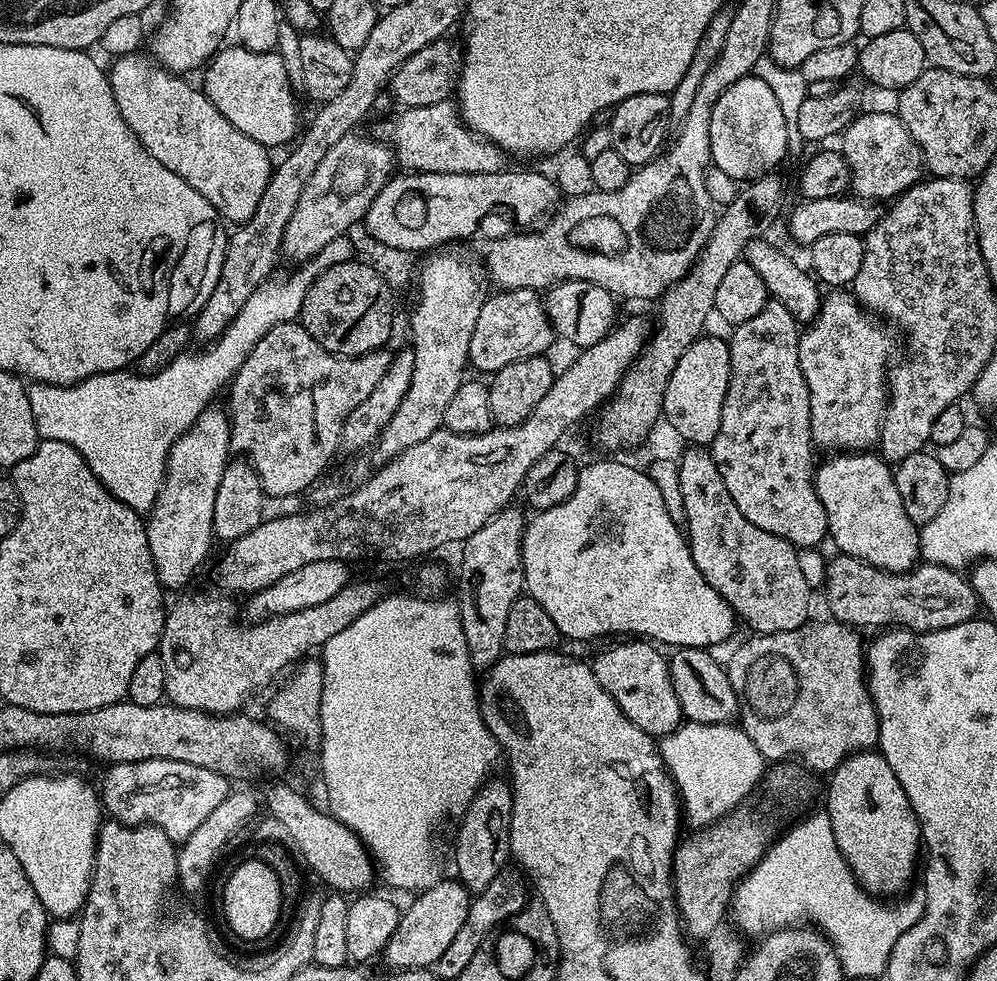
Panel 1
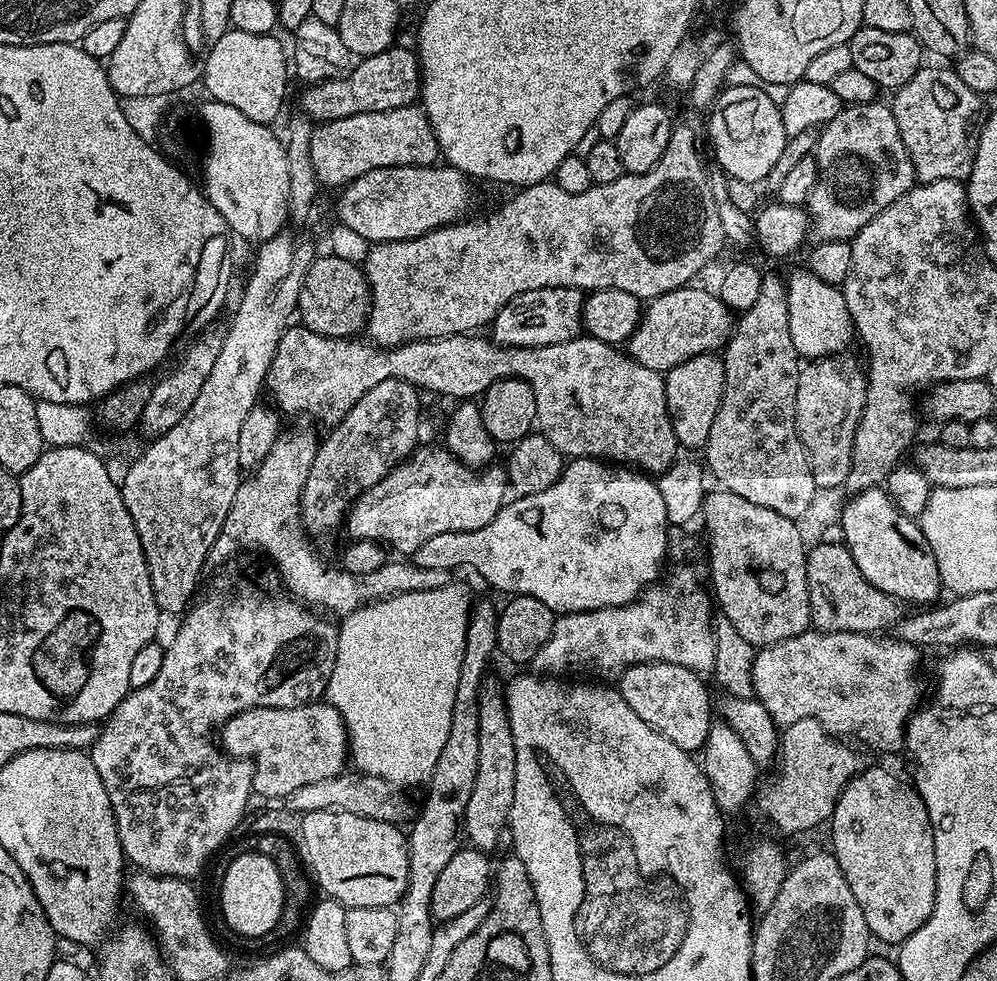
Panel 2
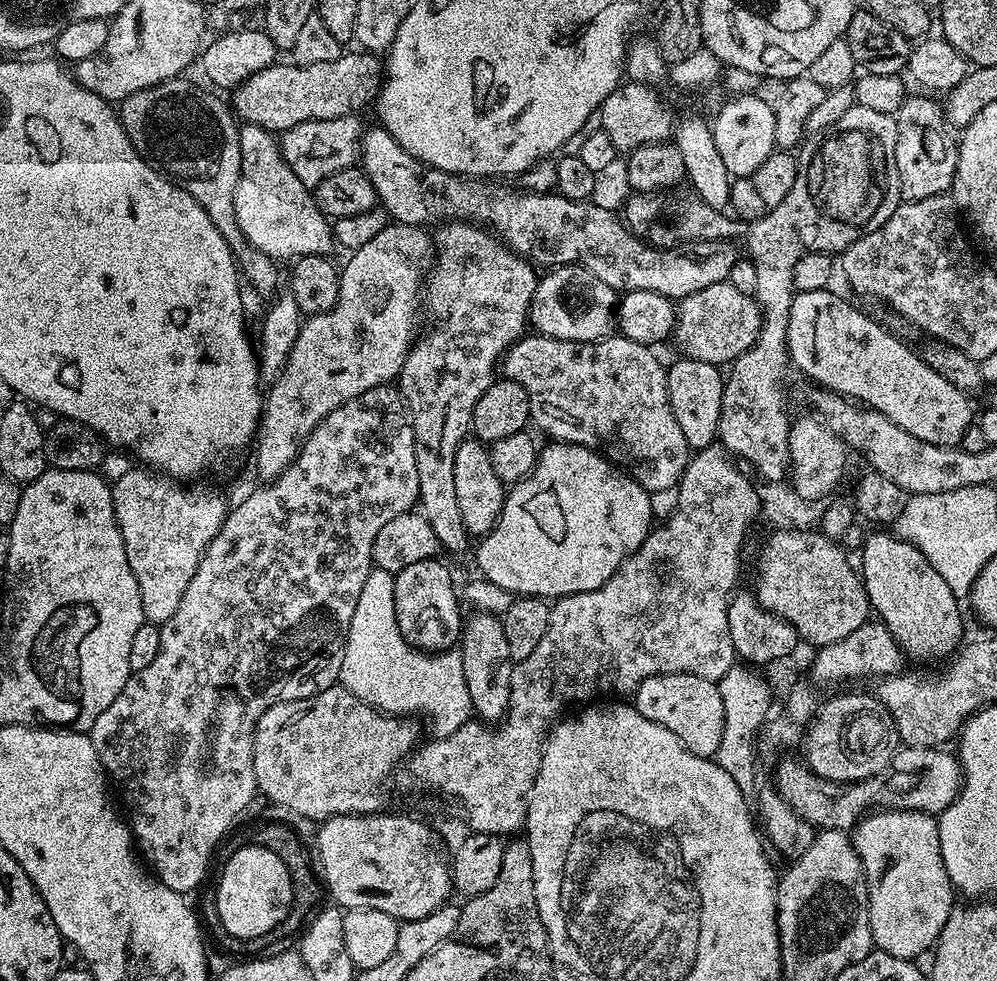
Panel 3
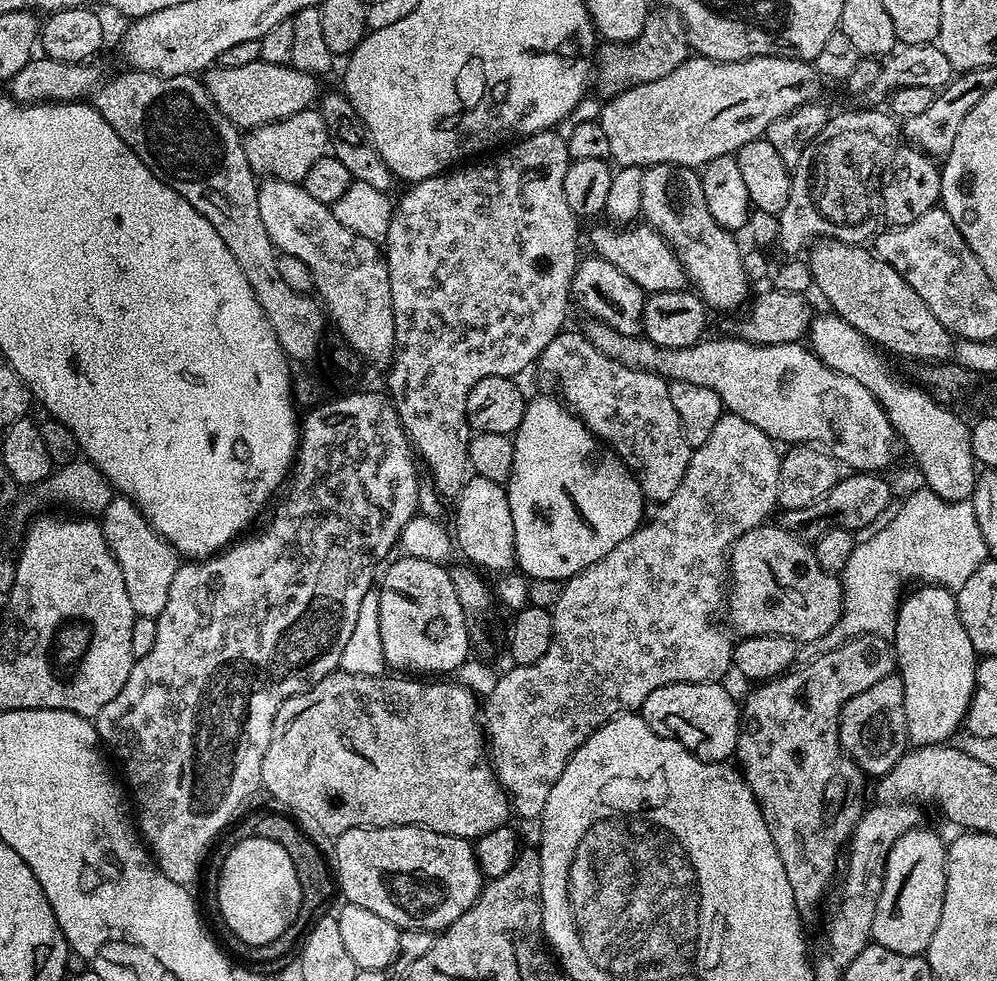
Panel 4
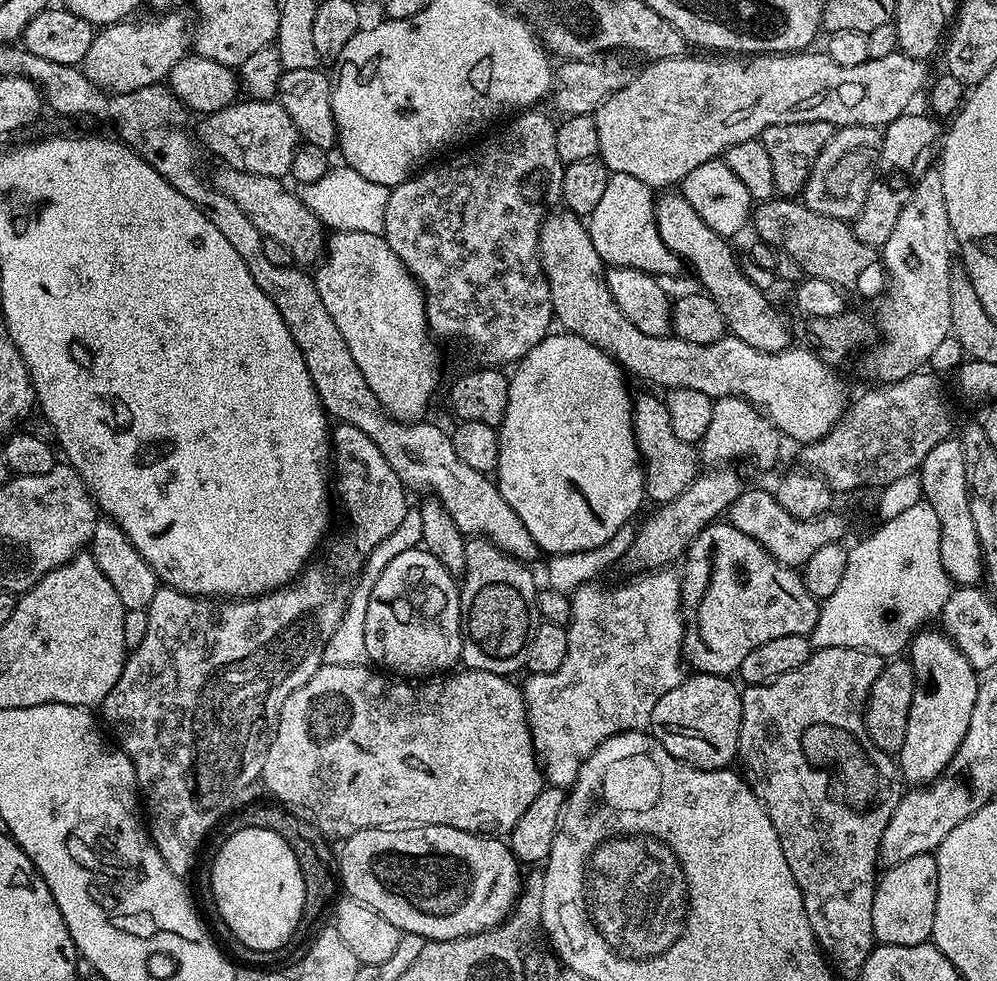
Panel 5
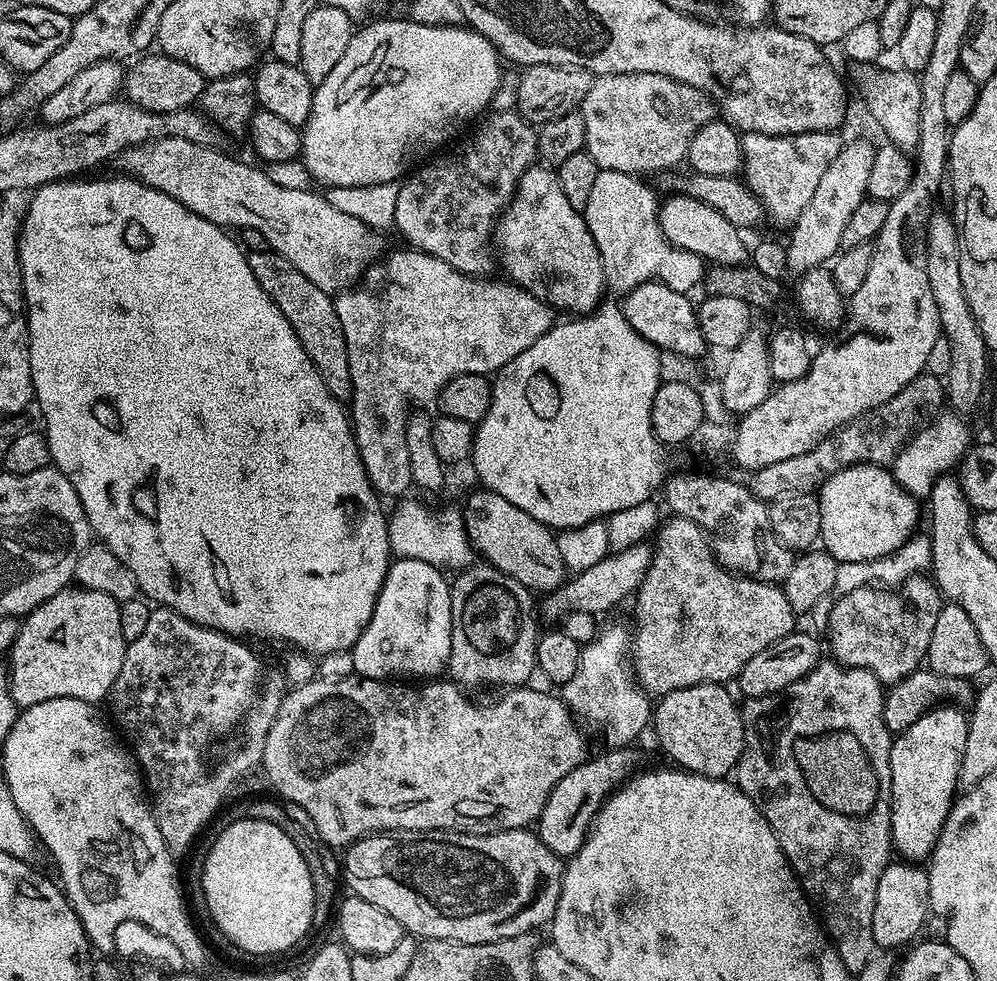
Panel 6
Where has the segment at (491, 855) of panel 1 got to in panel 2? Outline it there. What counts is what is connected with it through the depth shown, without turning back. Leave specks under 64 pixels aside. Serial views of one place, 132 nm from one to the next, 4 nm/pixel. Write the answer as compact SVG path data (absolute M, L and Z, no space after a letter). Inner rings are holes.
M493 678L480 685L478 698L478 778L474 778L474 790L470 802L466 802L463 835L467 843L479 852L495 853L500 835L505 835L510 806L514 802L514 774L516 751L514 734L510 730L508 707L504 701L505 689Z

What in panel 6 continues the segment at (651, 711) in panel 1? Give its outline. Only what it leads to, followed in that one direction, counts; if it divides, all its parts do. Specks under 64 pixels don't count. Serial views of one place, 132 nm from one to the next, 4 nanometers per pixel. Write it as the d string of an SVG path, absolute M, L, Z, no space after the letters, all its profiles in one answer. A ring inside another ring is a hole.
M695 684L659 697L654 704L654 728L660 748L673 765L698 776L724 778L746 751L745 717L724 684Z

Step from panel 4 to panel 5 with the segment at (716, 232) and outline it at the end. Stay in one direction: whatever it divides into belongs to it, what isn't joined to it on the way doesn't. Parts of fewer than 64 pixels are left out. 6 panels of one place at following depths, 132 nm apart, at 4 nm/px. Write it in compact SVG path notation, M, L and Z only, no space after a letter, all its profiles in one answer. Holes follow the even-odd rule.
M668 190L655 201L656 224L662 242L677 253L689 268L696 271L699 287L722 310L727 331L737 336L746 346L754 346L759 352L781 352L789 347L788 328L771 304L769 293L758 290L750 278L746 278L741 261L736 261L727 239L716 233L698 216L690 202L679 191Z

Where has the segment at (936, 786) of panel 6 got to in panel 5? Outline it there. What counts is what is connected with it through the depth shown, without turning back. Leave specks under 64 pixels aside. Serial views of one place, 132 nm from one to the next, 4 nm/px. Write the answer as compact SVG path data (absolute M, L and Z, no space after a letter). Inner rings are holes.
M940 630L928 631L917 632L906 649L914 687L906 734L898 753L898 772L912 786L931 784L942 775L950 758L954 758L958 746L962 746L962 738L966 738L974 698L978 698L981 686L976 669L966 662L966 656L951 638Z

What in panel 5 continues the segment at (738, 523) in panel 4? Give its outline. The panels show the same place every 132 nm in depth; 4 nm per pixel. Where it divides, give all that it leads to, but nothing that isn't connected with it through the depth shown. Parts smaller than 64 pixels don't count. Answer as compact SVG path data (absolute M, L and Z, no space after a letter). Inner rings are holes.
M739 396L713 399L710 426L698 445L698 456L708 466L728 466L731 460L753 460L760 468L772 468L780 456L781 433L760 409ZM644 570L636 574L633 580L626 581L621 588L599 588L598 585L599 583L596 582L586 583L570 596L571 608L566 623L568 645L562 666L558 666L558 670L554 670L550 674L529 675L528 681L522 684L524 705L528 711L528 728L532 731L532 744L536 748L538 763L543 771L544 779L553 788L571 789L572 783L578 778L578 770L584 765L586 758L590 758L590 754L594 754L594 750L598 750L598 746L602 746L602 742L623 732L639 732L647 729L650 725L652 707L656 705L658 698L662 698L662 694L674 690L674 686L678 686L686 678L686 672L680 669L684 651L685 625L680 603L680 576L672 573L672 570Z

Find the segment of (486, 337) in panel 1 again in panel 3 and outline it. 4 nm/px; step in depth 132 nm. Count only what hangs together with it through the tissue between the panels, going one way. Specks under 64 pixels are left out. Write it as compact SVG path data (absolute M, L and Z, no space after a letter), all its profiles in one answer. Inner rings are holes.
M561 264L545 272L539 277L530 309L531 327L539 335L570 342L590 342L613 335L618 311L618 293L614 289L577 264Z

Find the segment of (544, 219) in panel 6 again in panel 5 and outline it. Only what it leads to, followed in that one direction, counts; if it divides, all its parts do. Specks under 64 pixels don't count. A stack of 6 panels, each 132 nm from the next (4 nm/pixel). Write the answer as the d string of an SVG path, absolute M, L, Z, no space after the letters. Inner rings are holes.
M556 211L540 227L540 269L548 283L552 315L563 331L586 338L586 342L601 348L629 377L637 376L663 390L685 388L713 398L739 396L748 400L767 416L777 432L797 440L800 446L823 438L843 417L846 400L844 404L844 388L839 378L807 347L759 352L731 334L709 344L686 342L675 334L642 334L618 310L618 302L614 302L604 281L606 265L594 250L585 221L573 212Z

